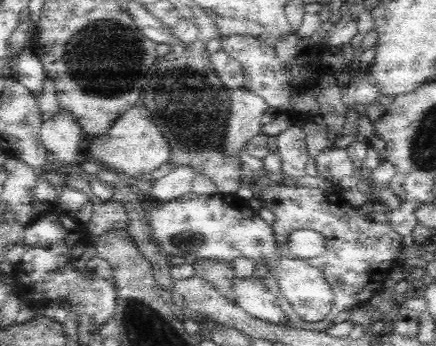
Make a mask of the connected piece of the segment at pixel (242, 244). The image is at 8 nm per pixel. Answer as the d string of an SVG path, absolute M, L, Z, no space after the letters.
M191 192L186 196L182 196L182 198L166 202L166 204L151 202L146 218L148 218L148 224L152 228L154 238L157 238L156 242L159 244L161 251L169 258L180 256L180 258L184 258L186 263L193 265L196 262L204 262L204 260L225 262L232 265L236 258L246 258L246 260L252 260L254 264L258 264L262 260L266 264L269 274L276 279L282 294L304 321L314 322L320 320L331 309L333 294L323 272L319 268L308 264L305 259L282 255L282 251L278 249L272 225L260 217L255 202L242 199L236 193L225 195L216 192L211 195L197 195Z

